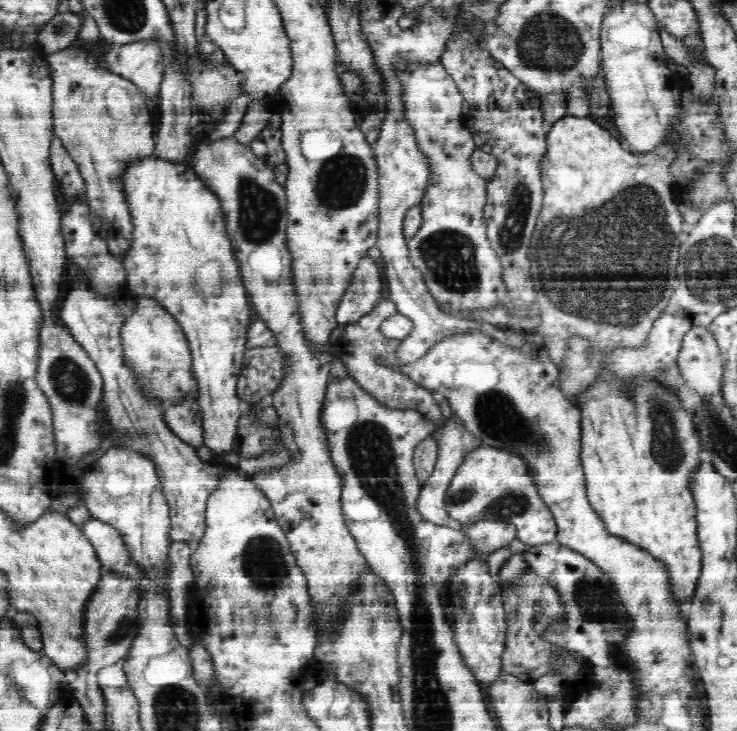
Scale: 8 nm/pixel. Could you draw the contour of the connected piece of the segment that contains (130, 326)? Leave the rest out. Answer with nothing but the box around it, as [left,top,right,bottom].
[119,293,200,414]

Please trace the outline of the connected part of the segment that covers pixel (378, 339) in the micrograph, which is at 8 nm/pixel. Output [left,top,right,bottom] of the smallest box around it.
[334,298,448,432]

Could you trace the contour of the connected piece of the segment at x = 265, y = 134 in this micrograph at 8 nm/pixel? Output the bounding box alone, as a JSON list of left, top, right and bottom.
[250,124,287,165]

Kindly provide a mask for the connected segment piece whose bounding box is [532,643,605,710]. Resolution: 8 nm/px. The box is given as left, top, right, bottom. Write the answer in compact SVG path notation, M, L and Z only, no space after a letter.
M551 643L552 650L548 656L548 664L552 670L548 670L533 680L535 692L547 701L556 702L558 698L564 700L564 707L566 710L570 708L573 703L576 703L584 695L593 694L595 691L600 691L605 688L603 684L599 684L598 673L596 665L590 663L590 659L580 654L578 651L570 649L563 644Z

